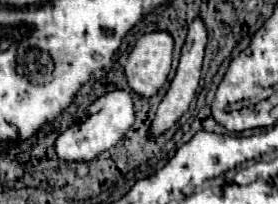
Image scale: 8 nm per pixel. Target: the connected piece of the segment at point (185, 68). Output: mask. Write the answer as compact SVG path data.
M201 17L193 19L193 23L189 25L189 33L187 33L187 39L185 39L185 45L183 45L183 53L181 53L181 61L179 61L179 67L177 67L177 73L171 81L171 87L165 95L165 99L161 101L159 109L157 109L157 115L151 123L151 135L159 135L163 131L167 131L169 127L175 125L175 121L187 111L189 103L193 101L195 97L195 91L199 87L199 79L201 79L201 65L203 65L203 51L205 51L205 45L207 45L207 31L205 31L205 23Z

